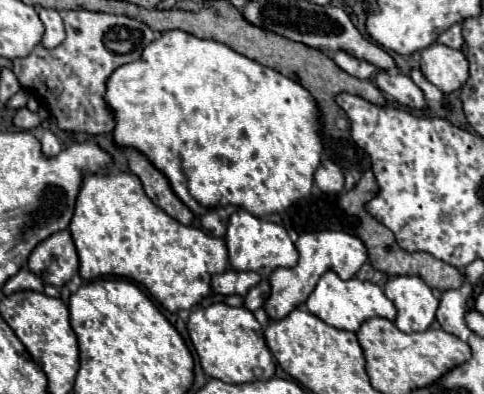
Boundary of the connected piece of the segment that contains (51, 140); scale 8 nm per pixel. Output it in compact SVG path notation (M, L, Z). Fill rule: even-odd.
M44 130L44 136L42 136L42 150L46 156L56 156L60 150L62 150L62 144L58 142L58 138L50 132L50 130Z

